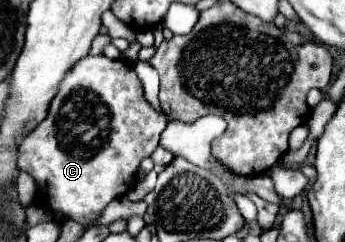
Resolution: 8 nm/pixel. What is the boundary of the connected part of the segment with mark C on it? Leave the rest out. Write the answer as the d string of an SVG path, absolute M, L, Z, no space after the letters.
M89 54L67 72L51 100L47 118L21 142L17 166L37 180L47 208L61 210L81 226L89 226L101 218L111 200L123 196L133 186L135 170L145 156L153 154L165 126L167 116L153 110L143 98L141 80L129 62Z

